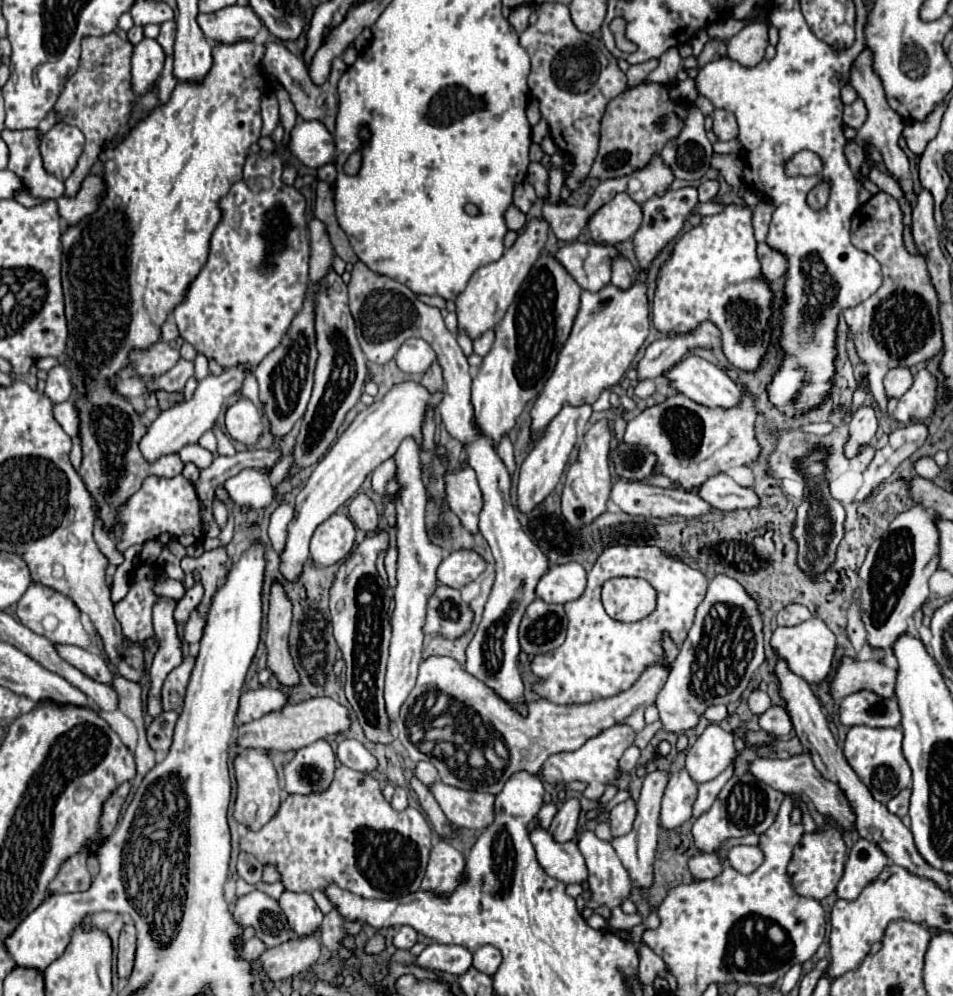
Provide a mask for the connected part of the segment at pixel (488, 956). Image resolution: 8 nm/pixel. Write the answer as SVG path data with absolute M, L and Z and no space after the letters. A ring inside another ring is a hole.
M483 946L479 950L473 952L473 966L479 972L485 972L489 976L493 976L501 964L501 952L495 946Z

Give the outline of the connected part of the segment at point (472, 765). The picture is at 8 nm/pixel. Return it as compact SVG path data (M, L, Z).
M429 656L425 660L421 660L417 684L415 684L413 692L409 692L407 700L403 702L403 706L399 710L399 718L397 718L399 740L413 762L429 760L437 768L439 778L445 784L457 786L463 790L481 790L481 792L499 794L503 790L505 782L515 772L525 770L529 774L537 774L541 770L545 758L549 758L551 754L557 754L557 752L573 752L573 750L581 748L587 738L597 736L601 730L605 730L609 726L627 724L635 732L641 732L645 728L643 710L655 702L659 690L665 684L667 674L669 672L665 668L661 668L659 664L649 666L649 670L645 670L641 674L641 678L627 692L621 692L613 698L605 698L605 700L597 700L597 702L589 702L589 704L581 704L581 706L557 706L547 700L533 700L533 702L527 702L527 716L521 716L521 712L513 704L509 704L487 684L483 684L481 680L477 680L469 672L465 672L465 668L457 660L453 660L449 656Z

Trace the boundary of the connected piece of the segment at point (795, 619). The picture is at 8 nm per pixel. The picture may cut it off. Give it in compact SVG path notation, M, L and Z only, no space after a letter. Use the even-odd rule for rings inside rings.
M789 604L777 614L777 624L779 626L797 626L809 618L811 618L811 612L803 604Z

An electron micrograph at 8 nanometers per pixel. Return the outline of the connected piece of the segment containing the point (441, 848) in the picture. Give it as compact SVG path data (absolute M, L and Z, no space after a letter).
M439 840L431 848L429 866L421 884L421 890L433 890L437 894L445 894L457 888L461 882L465 868L465 858L451 844Z

